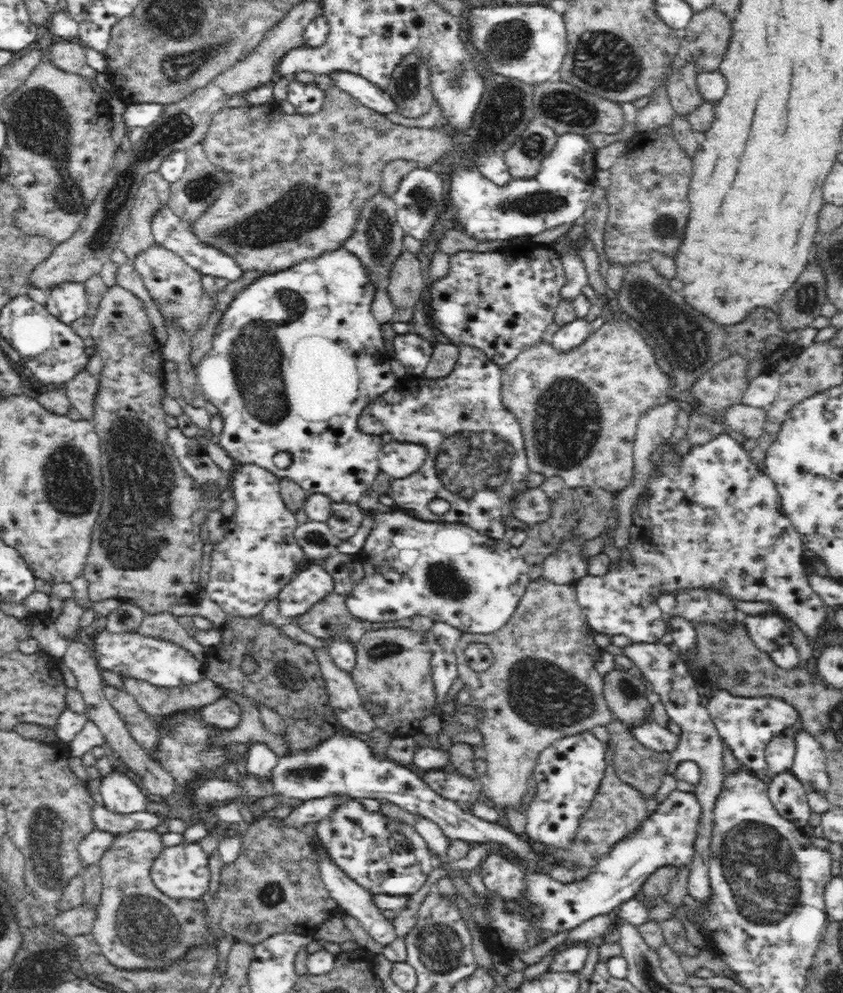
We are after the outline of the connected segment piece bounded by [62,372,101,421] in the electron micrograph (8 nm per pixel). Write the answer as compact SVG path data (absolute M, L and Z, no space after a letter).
M82 372L74 380L64 383L62 386L67 390L73 407L80 412L82 418L94 421L96 418L96 398L101 392L99 382L87 372Z

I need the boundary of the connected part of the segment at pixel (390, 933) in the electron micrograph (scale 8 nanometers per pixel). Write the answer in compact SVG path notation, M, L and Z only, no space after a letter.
M321 848L318 851L322 857L322 862L320 862L322 880L324 880L326 889L330 891L337 905L346 909L350 916L354 916L359 925L376 942L385 946L396 940L399 936L394 921L384 916L384 909L378 907L374 895L342 875L336 867L332 867Z

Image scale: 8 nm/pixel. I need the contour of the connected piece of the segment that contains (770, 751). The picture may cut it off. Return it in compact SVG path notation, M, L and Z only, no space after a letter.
M792 730L772 736L766 743L765 757L774 774L790 771L795 757L795 738Z

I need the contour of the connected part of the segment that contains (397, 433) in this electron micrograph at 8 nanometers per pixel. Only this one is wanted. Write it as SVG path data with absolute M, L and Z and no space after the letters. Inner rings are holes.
M456 343L458 356L455 367L448 376L436 380L426 380L418 375L402 378L397 387L376 400L360 416L360 427L368 433L390 432L394 440L402 443L426 443L430 447L430 458L420 472L391 484L394 508L416 520L434 524L465 524L478 532L495 539L502 539L509 530L508 522L514 518L518 500L530 490L528 476L532 474L524 429L518 415L506 407L502 401L503 365L499 365L490 355L476 346ZM441 500L449 507L446 512L432 511L430 504Z

